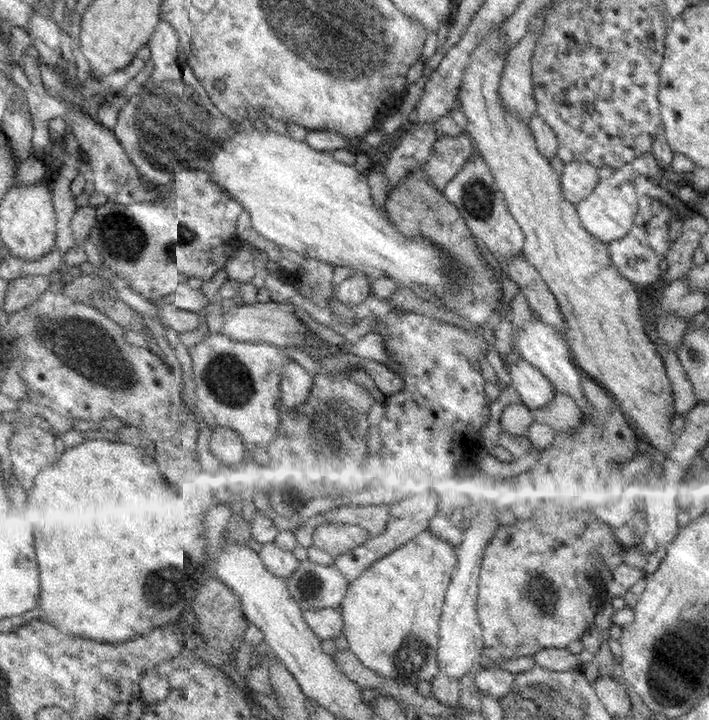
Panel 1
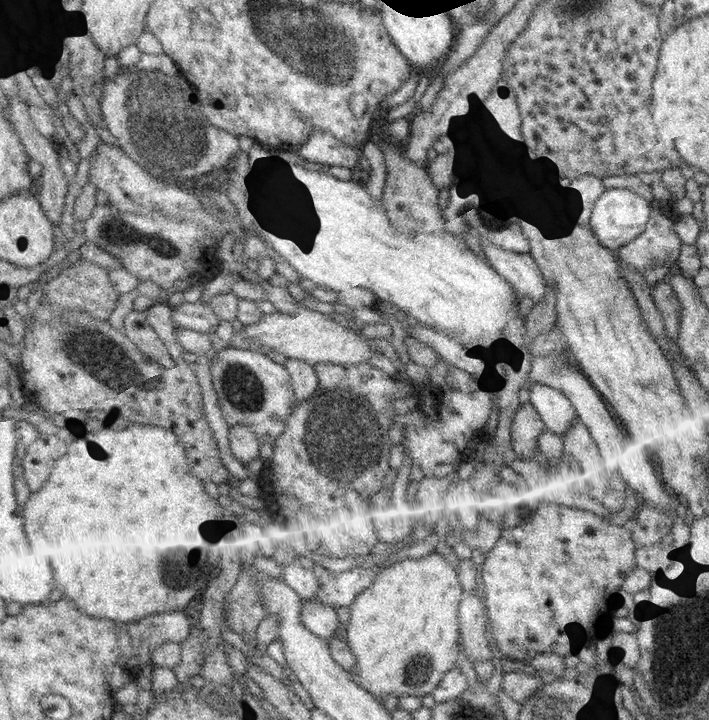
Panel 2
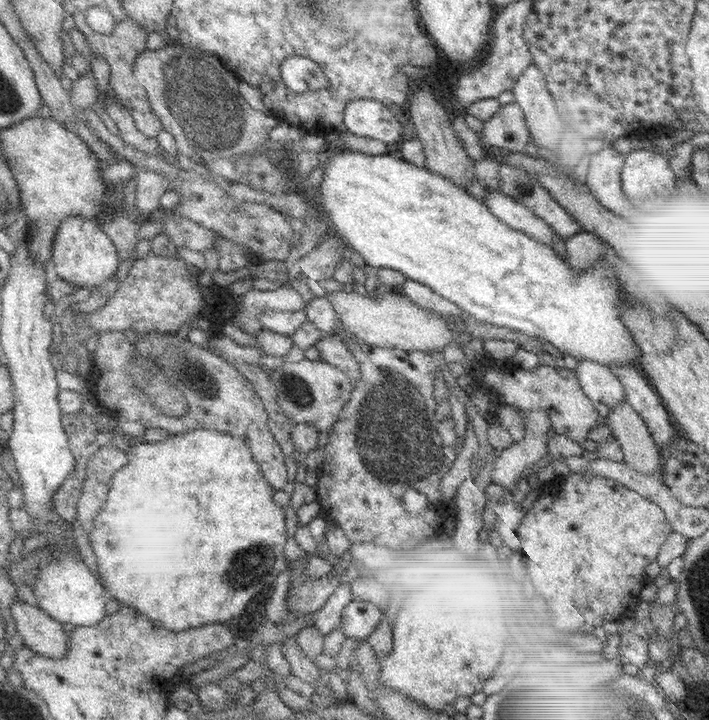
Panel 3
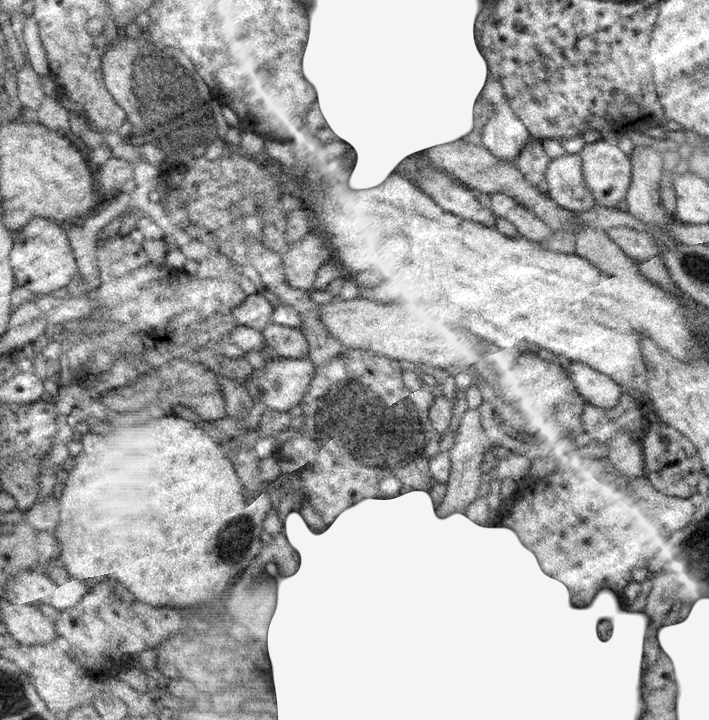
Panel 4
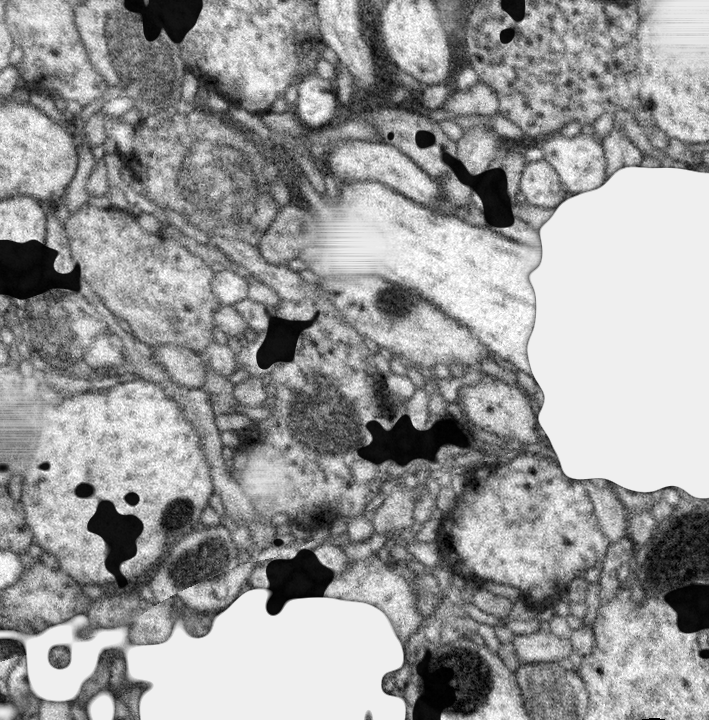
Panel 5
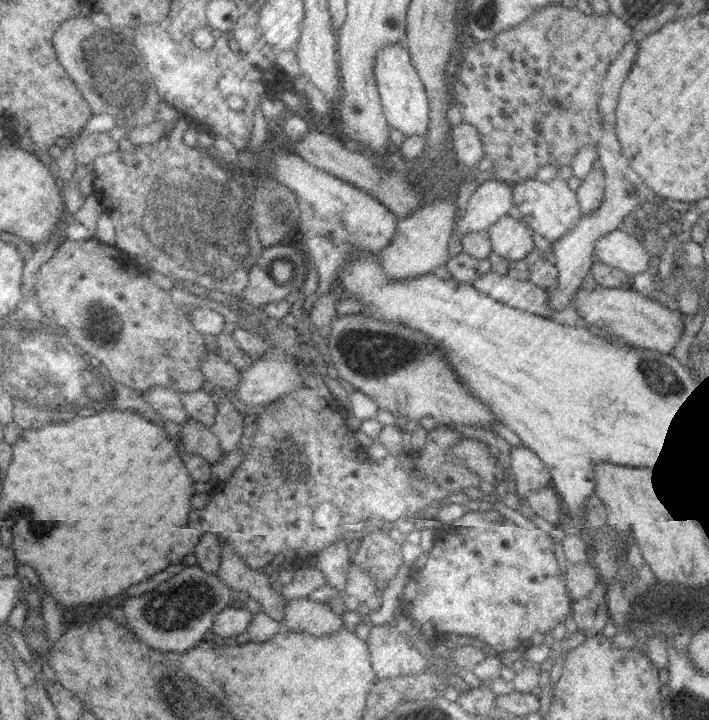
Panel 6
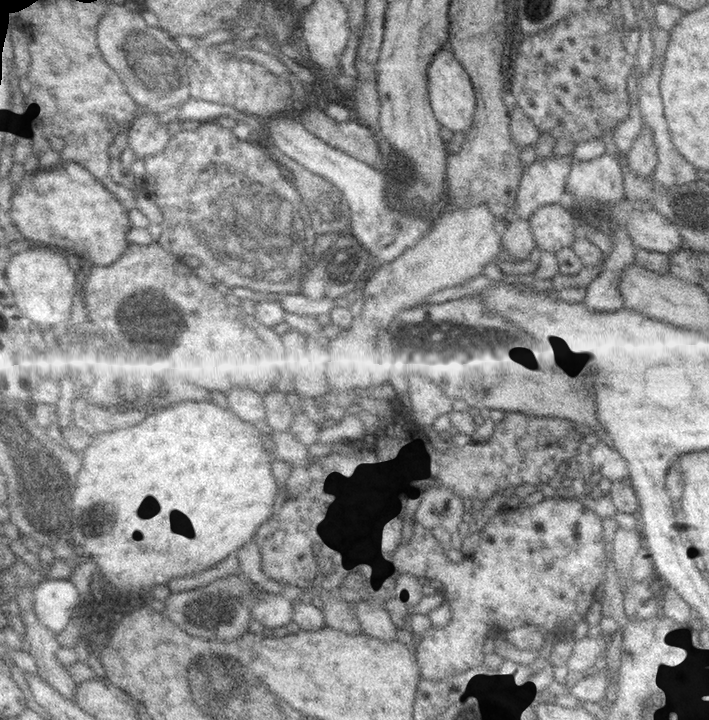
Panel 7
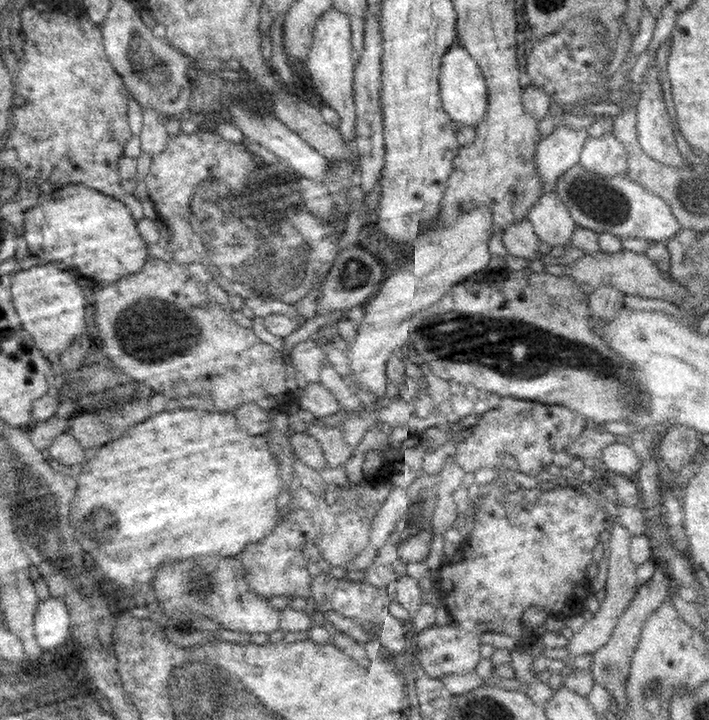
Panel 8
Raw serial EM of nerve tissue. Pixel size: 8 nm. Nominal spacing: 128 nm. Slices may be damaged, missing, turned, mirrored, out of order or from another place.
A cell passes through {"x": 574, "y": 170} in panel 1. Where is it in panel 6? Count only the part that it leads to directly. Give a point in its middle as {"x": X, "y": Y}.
{"x": 509, "y": 237}

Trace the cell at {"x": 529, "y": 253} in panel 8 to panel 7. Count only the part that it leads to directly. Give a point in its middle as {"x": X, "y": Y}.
{"x": 518, "y": 238}

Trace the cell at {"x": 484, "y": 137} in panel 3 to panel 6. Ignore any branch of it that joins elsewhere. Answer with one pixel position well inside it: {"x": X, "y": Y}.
{"x": 469, "y": 150}

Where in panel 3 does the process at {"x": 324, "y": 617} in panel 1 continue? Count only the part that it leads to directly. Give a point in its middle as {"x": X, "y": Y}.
{"x": 362, "y": 619}

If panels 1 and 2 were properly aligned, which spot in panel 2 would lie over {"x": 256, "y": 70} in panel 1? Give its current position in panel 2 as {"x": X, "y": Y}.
{"x": 248, "y": 85}

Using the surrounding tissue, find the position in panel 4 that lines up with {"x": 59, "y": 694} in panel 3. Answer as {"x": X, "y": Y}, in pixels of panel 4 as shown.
{"x": 33, "y": 674}

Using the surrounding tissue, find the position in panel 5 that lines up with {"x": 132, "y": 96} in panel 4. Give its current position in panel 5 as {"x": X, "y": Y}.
{"x": 108, "y": 65}

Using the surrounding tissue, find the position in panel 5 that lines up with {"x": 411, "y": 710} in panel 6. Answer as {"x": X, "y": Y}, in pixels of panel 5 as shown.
{"x": 448, "y": 656}

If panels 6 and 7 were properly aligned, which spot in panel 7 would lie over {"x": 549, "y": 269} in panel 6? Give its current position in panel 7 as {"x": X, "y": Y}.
{"x": 601, "y": 253}

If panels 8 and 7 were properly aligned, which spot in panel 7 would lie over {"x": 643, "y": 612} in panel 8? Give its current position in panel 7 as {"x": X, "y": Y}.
{"x": 646, "y": 625}

